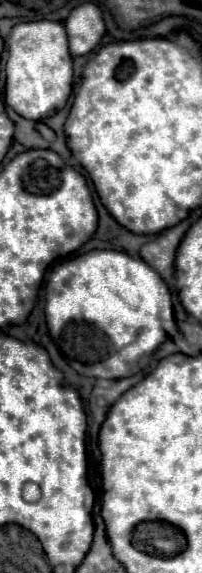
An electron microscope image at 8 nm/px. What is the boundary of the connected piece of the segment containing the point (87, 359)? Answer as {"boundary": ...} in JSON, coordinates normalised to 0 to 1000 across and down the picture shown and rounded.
{"boundary":[[[441,438],[277,459],[238,478],[223,553],[262,599],[322,630],[421,658],[639,658],[698,647],[767,609],[876,579],[832,497],[708,452],[668,452],[609,438]]]}

